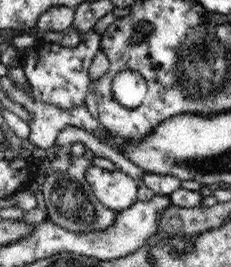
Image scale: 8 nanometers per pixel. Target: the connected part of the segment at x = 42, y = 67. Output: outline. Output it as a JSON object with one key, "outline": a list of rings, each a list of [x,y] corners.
{"outline":[[[94,28],[82,32],[81,41],[75,47],[65,47],[60,43],[39,41],[24,57],[23,73],[29,82],[29,89],[23,89],[35,101],[54,105],[59,109],[73,109],[83,105],[89,87],[89,68],[93,57],[101,50],[101,37]]]}

